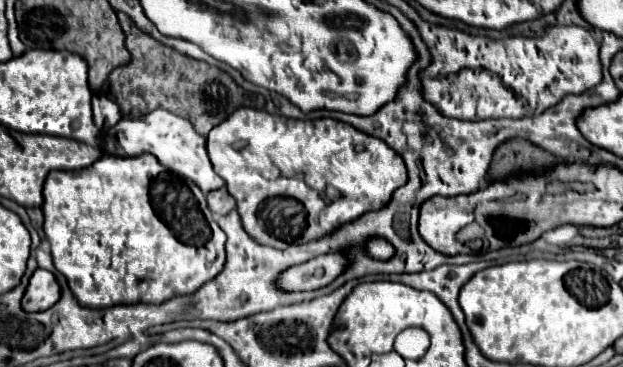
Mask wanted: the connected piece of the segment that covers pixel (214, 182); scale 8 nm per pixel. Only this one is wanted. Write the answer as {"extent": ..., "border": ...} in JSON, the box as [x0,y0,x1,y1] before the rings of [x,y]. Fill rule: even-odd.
{"extent":[100,109,224,193],"border":[[[154,109],[138,119],[120,119],[114,127],[104,129],[100,133],[100,145],[102,145],[104,153],[108,153],[108,155],[130,155],[130,157],[142,155],[142,153],[156,155],[156,159],[166,169],[194,181],[202,189],[202,193],[224,187],[224,179],[220,179],[214,173],[212,163],[208,159],[206,139],[194,131],[192,123],[188,123],[184,117],[178,117],[170,111]]]}

